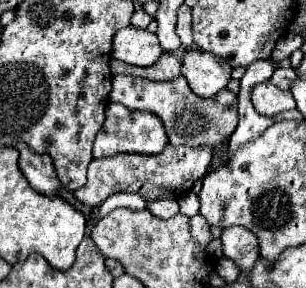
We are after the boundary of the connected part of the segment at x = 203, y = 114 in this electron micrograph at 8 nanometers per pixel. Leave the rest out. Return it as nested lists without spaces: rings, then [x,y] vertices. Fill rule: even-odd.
[[[116,75],[112,79],[112,93],[110,101],[120,103],[128,107],[130,111],[148,111],[162,119],[168,141],[172,145],[192,145],[192,147],[216,147],[220,143],[226,143],[228,137],[234,133],[238,125],[238,99],[228,89],[222,91],[218,97],[202,99],[192,93],[184,77],[178,77],[174,81],[148,81],[148,79],[136,79],[128,75]]]

